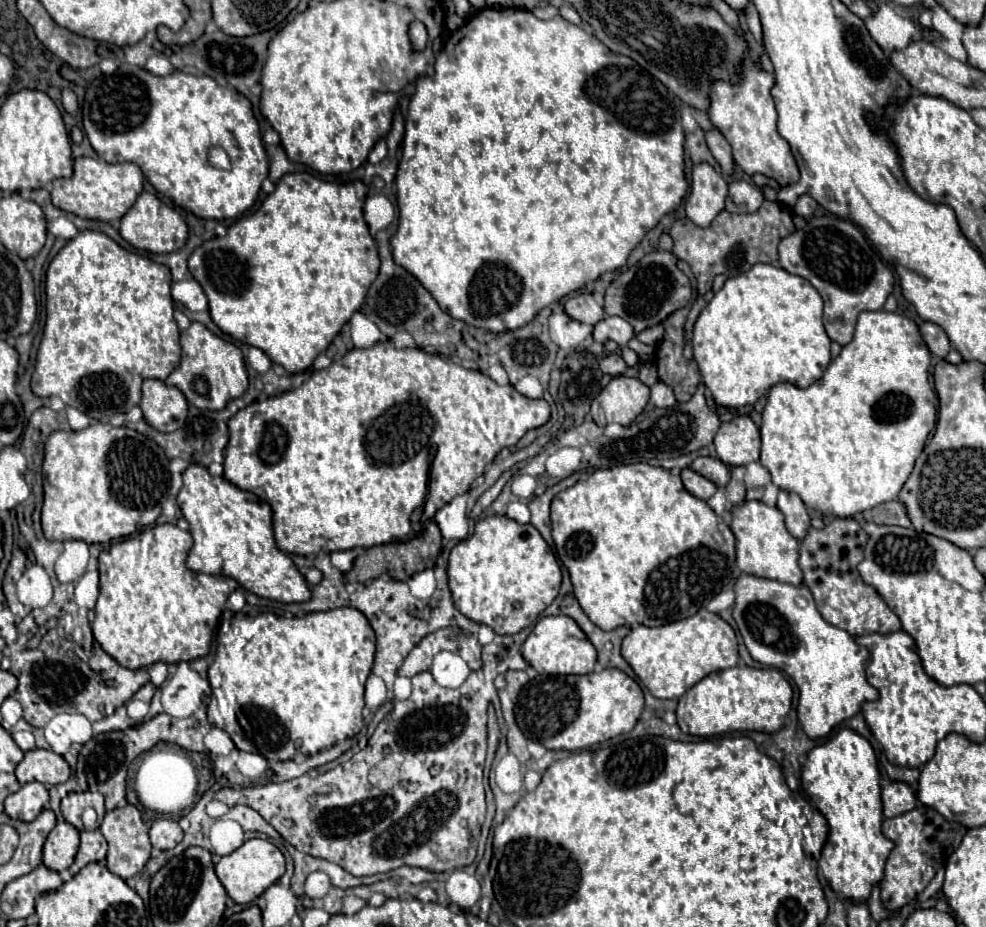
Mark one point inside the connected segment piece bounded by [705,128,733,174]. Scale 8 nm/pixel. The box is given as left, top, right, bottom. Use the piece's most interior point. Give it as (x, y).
(717, 144)

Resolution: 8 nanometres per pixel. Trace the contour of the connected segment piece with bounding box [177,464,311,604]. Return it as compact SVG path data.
M189 464L183 472L183 488L177 496L177 504L193 536L193 548L187 558L189 570L233 578L245 590L283 604L311 600L305 576L273 540L271 506L267 502L223 478L211 478L199 464Z

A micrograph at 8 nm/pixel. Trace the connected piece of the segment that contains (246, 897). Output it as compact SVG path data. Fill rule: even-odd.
M253 838L253 840L243 842L243 846L237 848L235 852L223 856L215 864L215 872L221 880L221 884L225 886L227 894L233 898L233 902L247 904L247 902L255 900L257 896L261 896L271 884L275 884L285 874L285 856L269 840Z

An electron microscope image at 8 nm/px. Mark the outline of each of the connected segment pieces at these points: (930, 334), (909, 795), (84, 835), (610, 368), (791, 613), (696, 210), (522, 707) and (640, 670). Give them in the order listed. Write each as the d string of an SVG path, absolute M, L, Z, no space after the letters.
M925 322L919 326L921 330L921 336L925 340L925 344L929 346L929 350L939 356L939 358L945 358L951 350L951 344L949 344L949 338L945 334L945 330L933 322Z
M891 782L889 786L885 786L881 790L881 800L883 800L885 818L905 814L905 812L913 810L915 804L917 804L913 788L905 782Z
M83 830L81 832L81 846L79 846L79 852L77 852L75 862L69 868L69 872L77 874L89 862L101 862L101 858L106 858L106 854L107 842L103 834L99 830L91 830L91 832Z
M609 354L609 356L601 358L599 364L601 364L601 372L609 374L609 376L621 376L627 370L627 366L619 354Z
M739 574L733 590L733 620L751 658L763 666L783 670L795 680L799 688L797 716L811 740L831 734L835 726L855 716L863 702L879 698L879 692L865 678L865 668L871 658L869 650L859 646L845 630L823 620L805 582L791 586L769 578Z
M707 162L695 164L691 174L691 192L687 196L685 212L697 226L709 226L713 218L725 208L727 182Z
M617 668L585 676L537 676L525 684L515 704L521 732L547 750L579 750L633 730L643 712L639 684Z
M705 608L695 616L659 628L633 626L621 646L621 656L655 698L679 698L707 674L733 668L739 662L737 636L733 628Z

